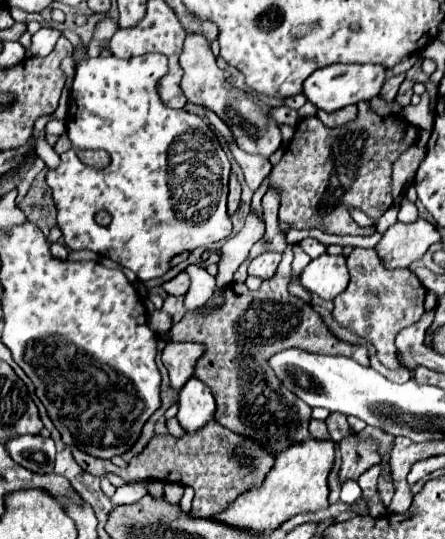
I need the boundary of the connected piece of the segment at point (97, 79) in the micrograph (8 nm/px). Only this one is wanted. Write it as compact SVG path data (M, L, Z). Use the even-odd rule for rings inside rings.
M144 54L144 56L136 56L136 58L128 58L128 60L122 60L122 58L116 58L116 56L98 56L98 58L90 58L90 60L82 60L78 64L78 70L76 70L76 90L74 90L74 84L72 84L72 92L70 92L70 108L68 108L68 116L66 116L66 130L68 130L68 138L72 142L72 148L68 152L64 152L60 156L60 164L52 170L48 170L46 174L46 184L52 188L52 198L54 198L54 204L56 204L56 210L58 210L58 216L56 216L56 222L62 230L62 236L64 236L64 244L72 250L92 250L100 256L106 256L114 262L118 262L120 266L124 268L130 268L140 282L148 282L148 280L154 280L154 278L160 278L164 276L172 266L170 266L170 260L182 252L192 252L200 246L206 246L210 242L220 242L224 238L230 236L232 232L232 222L230 222L230 216L226 212L226 196L228 196L228 174L230 174L230 162L228 162L228 156L226 152L222 150L216 134L210 130L210 126L196 114L190 114L186 110L172 110L172 108L166 108L158 96L158 82L166 76L168 72L168 60L160 54ZM96 148L102 148L110 154L110 166L108 168L90 168L90 166L84 166L80 162L80 158L76 156L76 150L96 150ZM170 176L172 180L176 176L182 176L182 192L172 192L170 190ZM98 210L106 210L110 216L112 216L112 222L110 226L98 226L96 220L94 220L94 214Z

